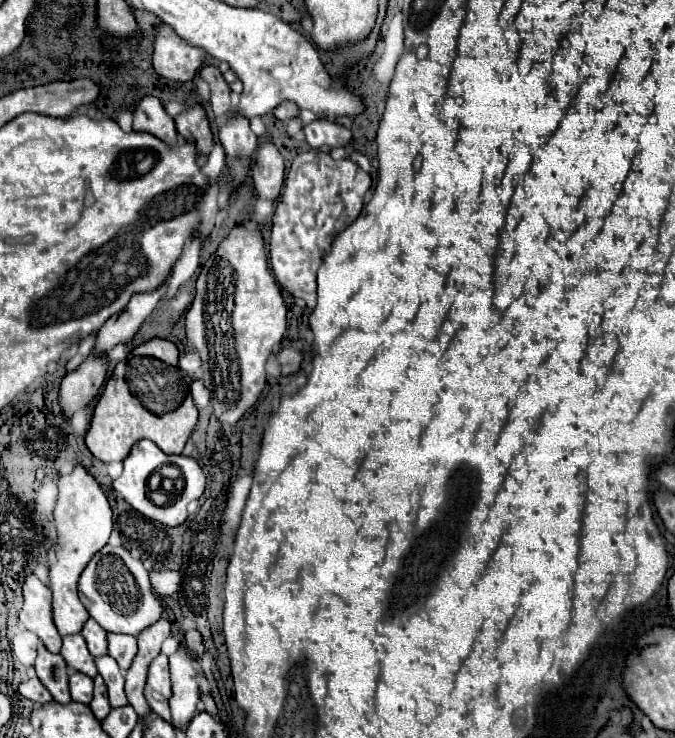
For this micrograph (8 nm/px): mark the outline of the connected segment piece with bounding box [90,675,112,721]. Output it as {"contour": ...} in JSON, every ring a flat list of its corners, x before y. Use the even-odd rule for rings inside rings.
{"contour":[[98,675,94,677,94,699,90,703,90,709,92,713,96,715,98,721,106,719,106,715,110,713,110,703,108,703,108,697,106,697,106,685,104,685,104,679]]}

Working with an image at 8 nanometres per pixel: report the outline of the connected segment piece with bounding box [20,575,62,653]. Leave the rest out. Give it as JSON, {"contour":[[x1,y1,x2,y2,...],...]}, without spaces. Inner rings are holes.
{"contour":[[28,575,24,581,24,607,20,611,20,621,28,631,42,639,50,653,60,653,62,637,52,619,52,593,36,575]]}

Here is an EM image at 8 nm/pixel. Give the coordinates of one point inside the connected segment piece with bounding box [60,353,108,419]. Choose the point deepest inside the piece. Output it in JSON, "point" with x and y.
{"point":[79,386]}

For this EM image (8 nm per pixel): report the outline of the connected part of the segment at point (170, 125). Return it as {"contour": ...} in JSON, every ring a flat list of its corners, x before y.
{"contour":[[144,97,138,103,134,111,134,129,158,137,168,147,174,147,178,143,174,119,164,111,162,103,156,97]]}

